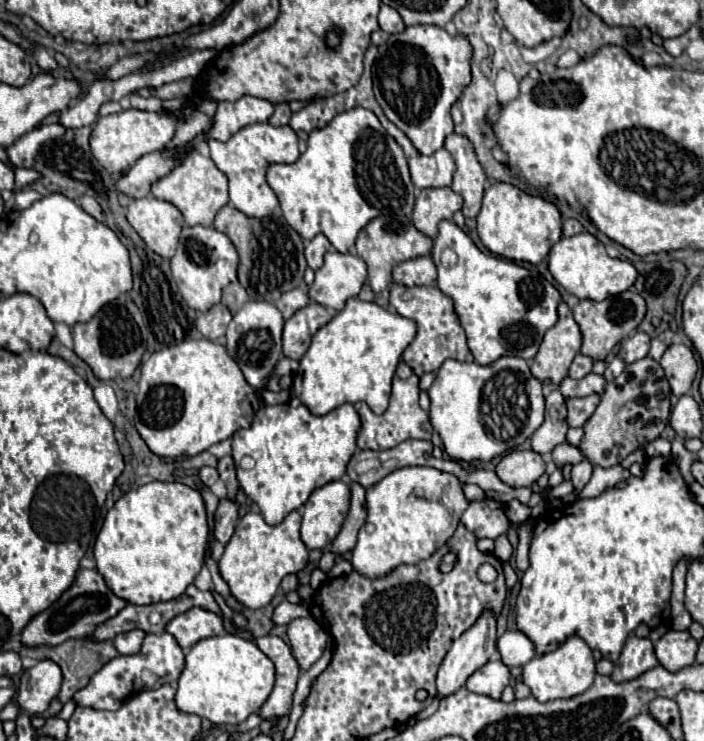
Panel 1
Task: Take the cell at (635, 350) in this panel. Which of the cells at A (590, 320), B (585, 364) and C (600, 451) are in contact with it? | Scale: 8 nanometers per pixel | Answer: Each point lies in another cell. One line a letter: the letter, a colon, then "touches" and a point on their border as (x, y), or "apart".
A: touches (626, 338)
B: apart
C: touches (636, 360)

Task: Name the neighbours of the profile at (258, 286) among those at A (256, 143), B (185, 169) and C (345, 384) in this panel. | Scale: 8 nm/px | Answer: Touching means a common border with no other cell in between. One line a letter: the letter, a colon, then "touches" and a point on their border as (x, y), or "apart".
A: touches (251, 217)
B: touches (218, 211)
C: apart

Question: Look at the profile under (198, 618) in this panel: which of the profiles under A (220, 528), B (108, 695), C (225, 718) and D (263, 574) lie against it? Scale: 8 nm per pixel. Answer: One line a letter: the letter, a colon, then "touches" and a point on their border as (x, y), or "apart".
A: apart
B: touches (175, 639)
C: touches (202, 639)
D: apart

